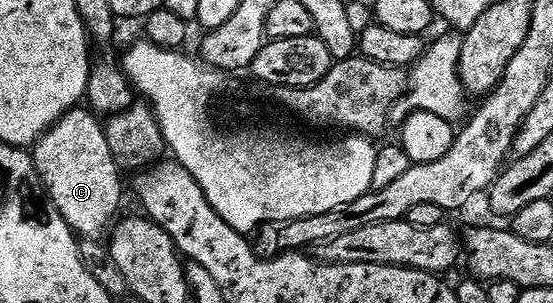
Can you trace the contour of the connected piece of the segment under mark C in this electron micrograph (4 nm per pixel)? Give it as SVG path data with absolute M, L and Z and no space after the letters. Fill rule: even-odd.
M73 109L67 111L34 147L34 171L44 185L47 198L59 209L66 225L85 239L100 239L109 234L121 214L120 202L124 199L122 172L114 161L114 153L110 153L110 141L104 128L105 124L91 110Z

